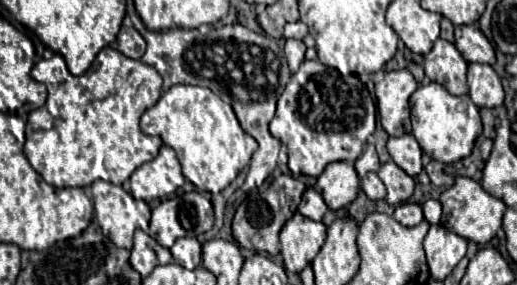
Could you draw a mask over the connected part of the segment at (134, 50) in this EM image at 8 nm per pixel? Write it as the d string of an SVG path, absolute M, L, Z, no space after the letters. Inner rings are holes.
M123 26L117 36L117 50L123 52L127 58L139 60L145 52L145 40L133 26Z

